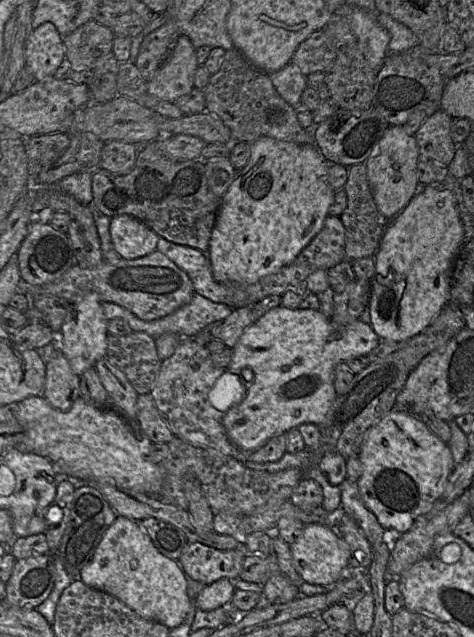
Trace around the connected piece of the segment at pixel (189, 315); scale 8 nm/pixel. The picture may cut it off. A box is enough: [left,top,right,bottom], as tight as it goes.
[102,292,232,338]

